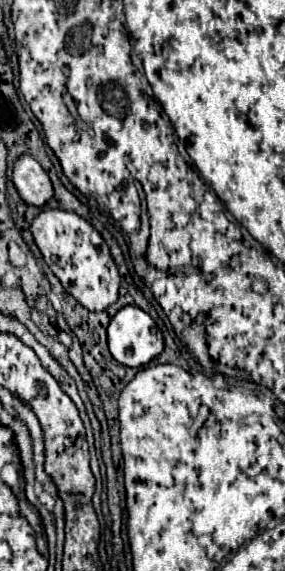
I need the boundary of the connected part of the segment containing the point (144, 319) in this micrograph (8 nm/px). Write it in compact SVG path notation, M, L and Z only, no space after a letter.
M126 305L112 317L108 325L108 347L118 363L126 367L142 367L164 351L164 335L156 321L146 311L134 305Z

